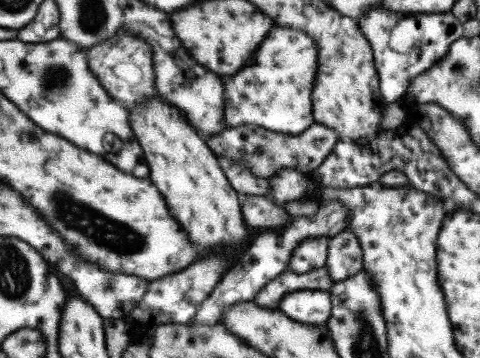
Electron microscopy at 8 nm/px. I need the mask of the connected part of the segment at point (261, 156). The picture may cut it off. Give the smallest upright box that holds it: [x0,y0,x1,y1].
[205,121,338,179]

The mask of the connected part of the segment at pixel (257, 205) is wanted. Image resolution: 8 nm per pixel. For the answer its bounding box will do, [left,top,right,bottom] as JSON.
[241,194,294,230]

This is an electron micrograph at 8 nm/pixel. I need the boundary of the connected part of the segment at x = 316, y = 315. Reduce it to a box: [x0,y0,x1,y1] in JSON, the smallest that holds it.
[280,291,332,325]

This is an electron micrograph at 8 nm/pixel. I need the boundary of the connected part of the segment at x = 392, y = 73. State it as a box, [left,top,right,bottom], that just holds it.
[356,1,462,104]

